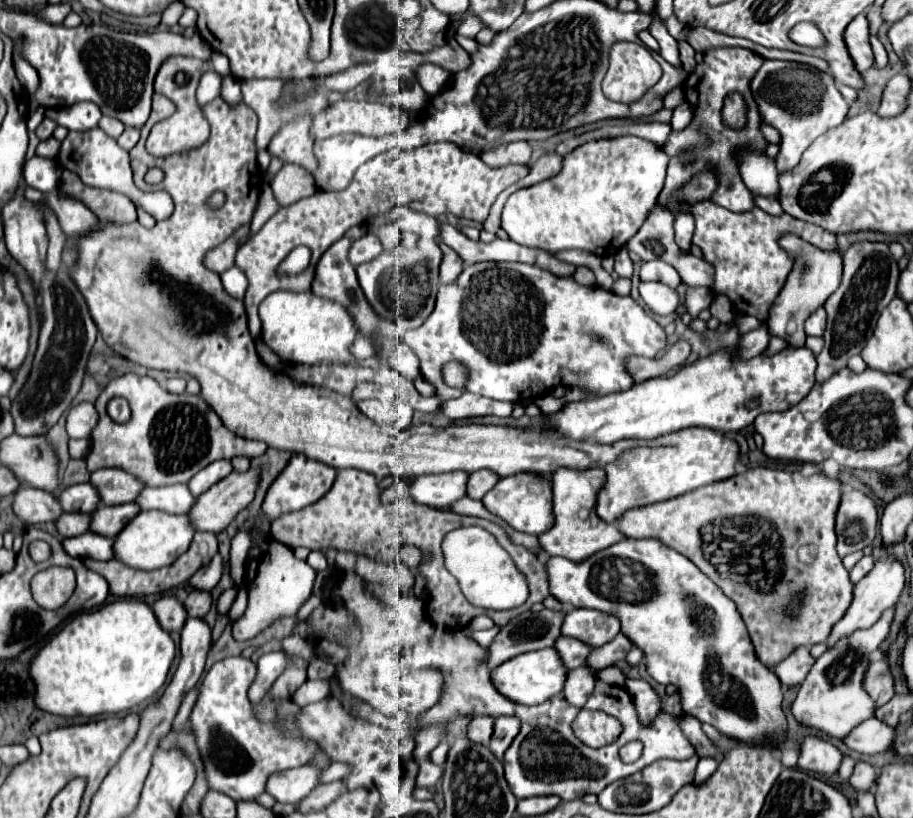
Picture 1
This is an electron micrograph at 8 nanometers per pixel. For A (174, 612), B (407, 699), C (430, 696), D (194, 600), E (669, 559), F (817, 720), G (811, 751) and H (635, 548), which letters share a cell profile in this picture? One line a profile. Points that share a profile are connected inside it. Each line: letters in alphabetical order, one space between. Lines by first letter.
A
B C
D
E H
F
G

